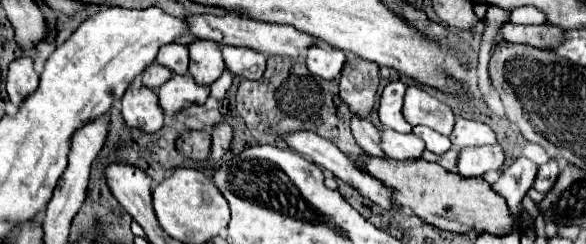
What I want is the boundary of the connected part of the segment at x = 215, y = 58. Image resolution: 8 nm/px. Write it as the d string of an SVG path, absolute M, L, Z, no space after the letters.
M194 41L190 47L190 77L200 85L212 85L224 71L220 47L214 41Z

